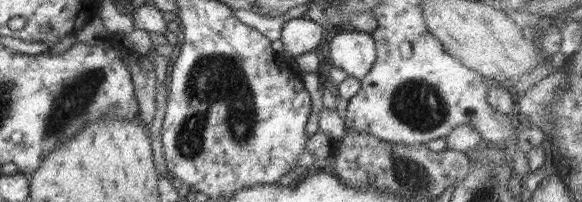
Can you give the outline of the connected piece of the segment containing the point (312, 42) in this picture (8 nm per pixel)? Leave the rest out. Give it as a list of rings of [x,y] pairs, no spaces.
[[[304,16],[285,21],[280,38],[284,51],[293,57],[314,52],[323,40],[325,27],[326,25],[306,19]]]

